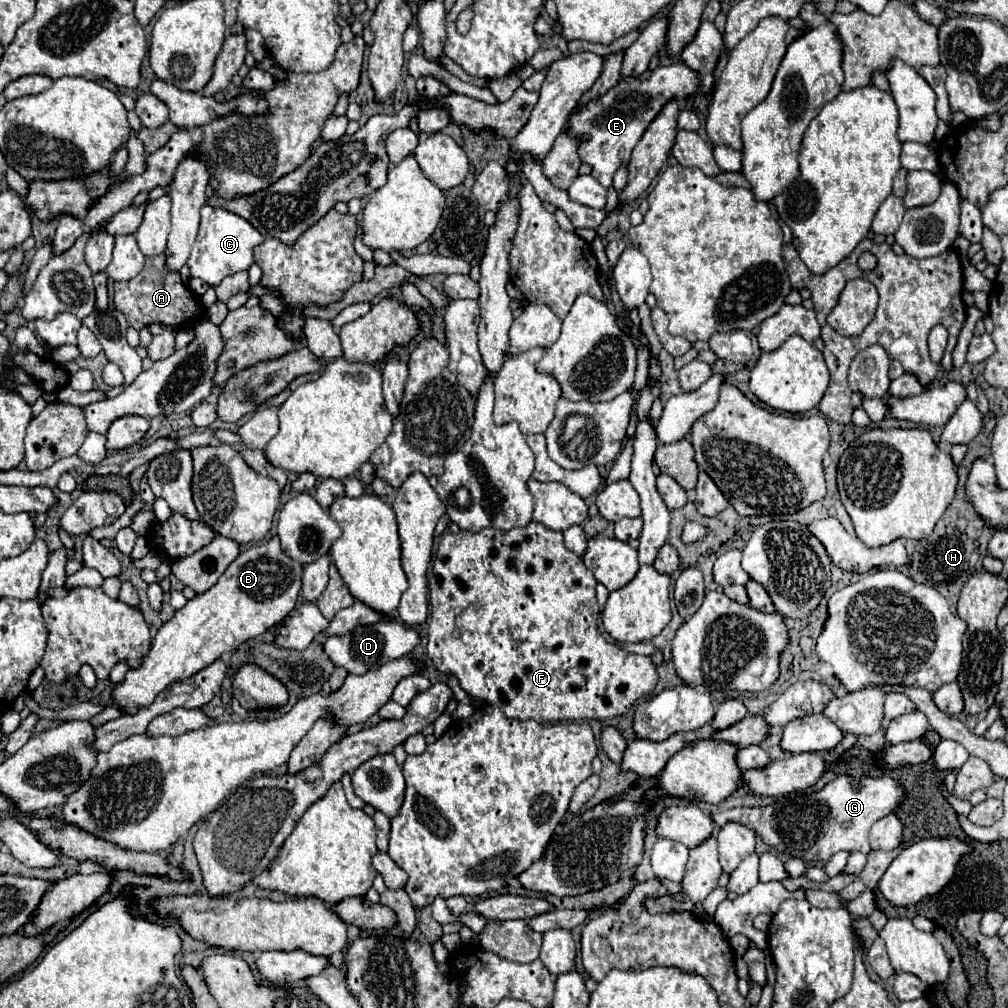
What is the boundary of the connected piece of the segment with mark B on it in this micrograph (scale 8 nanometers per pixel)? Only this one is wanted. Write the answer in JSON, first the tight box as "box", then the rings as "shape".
{"box":[114,537,302,713],"shape":[[[278,537],[240,553],[212,589],[190,599],[158,629],[140,669],[130,669],[126,679],[114,689],[114,703],[124,713],[134,713],[150,705],[170,683],[192,677],[220,659],[222,653],[236,651],[244,641],[280,625],[296,607],[302,589],[302,569],[298,561],[282,553]]]}

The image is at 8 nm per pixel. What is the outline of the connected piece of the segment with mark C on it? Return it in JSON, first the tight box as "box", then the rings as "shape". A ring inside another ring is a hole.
{"box":[188,207,264,287],"shape":[[[202,207],[202,221],[200,221],[200,231],[196,237],[196,243],[192,247],[192,255],[188,259],[188,267],[192,277],[200,277],[208,285],[216,287],[224,277],[236,273],[236,271],[246,271],[252,263],[252,249],[260,245],[264,237],[246,221],[240,219],[238,215],[232,215],[230,211],[218,209],[218,207]]]}

